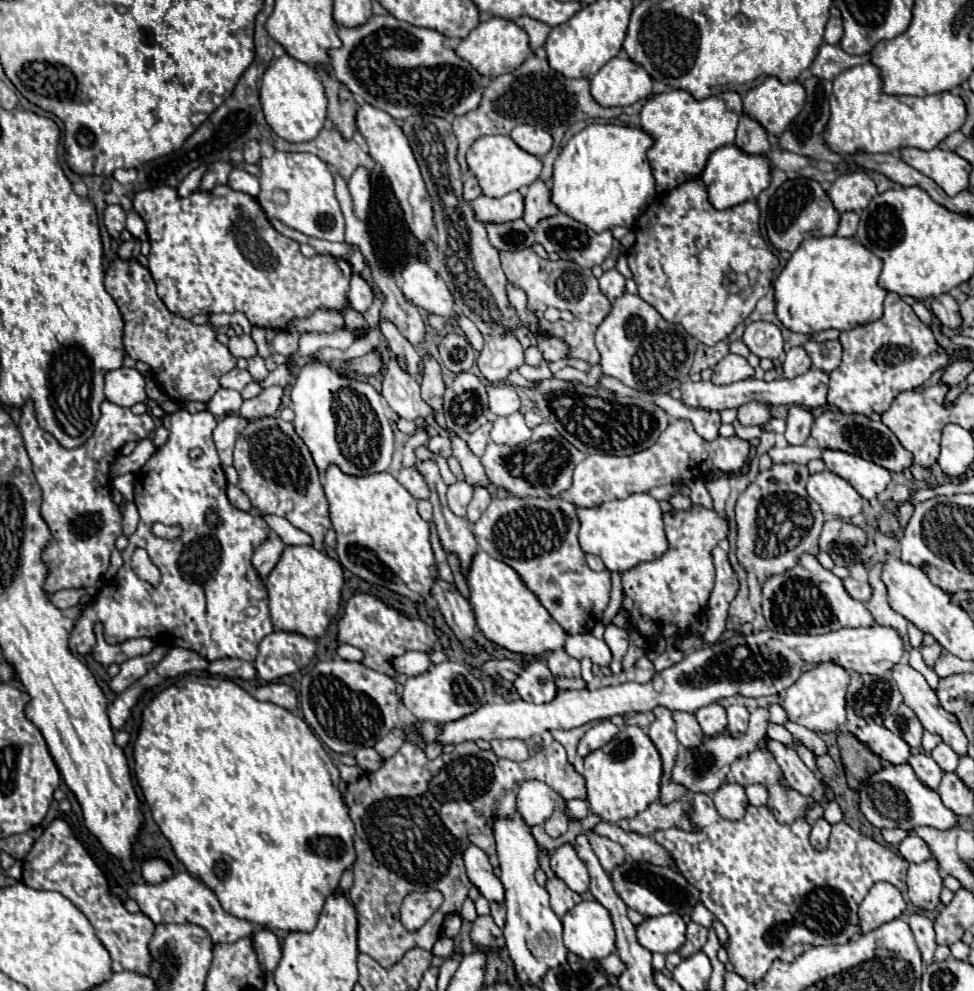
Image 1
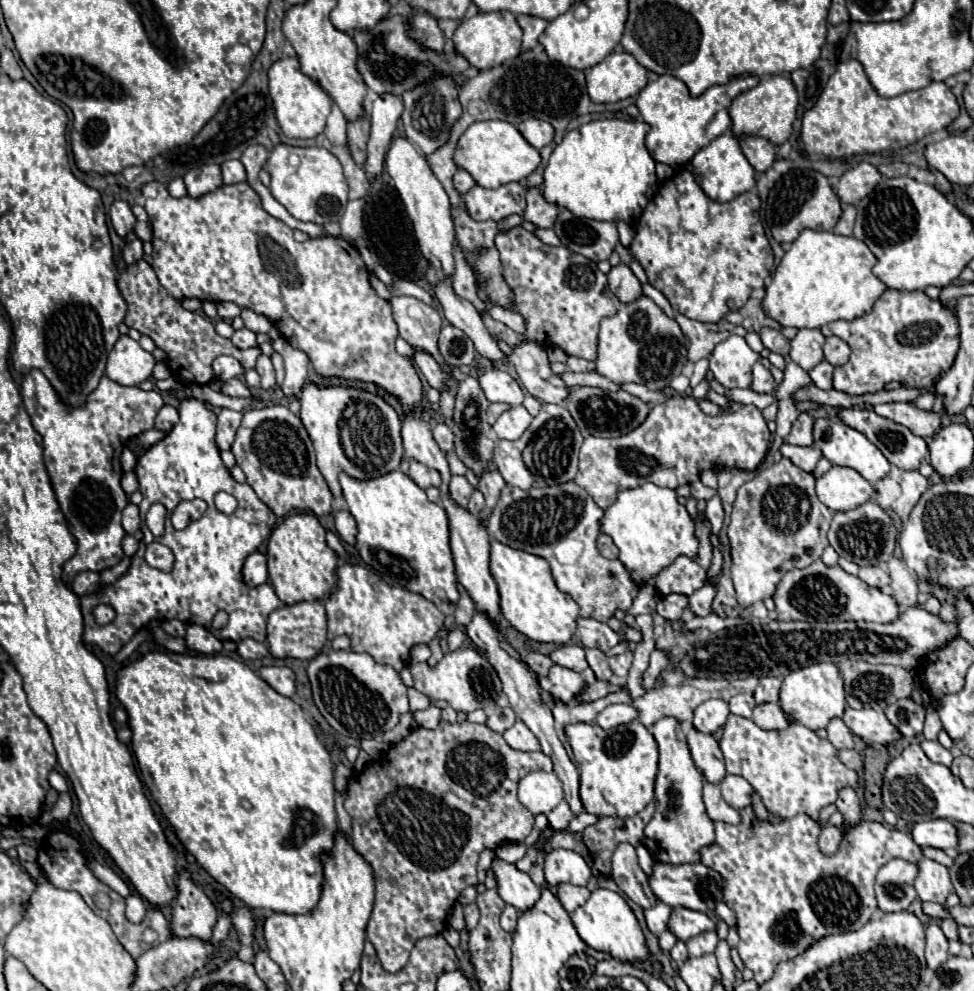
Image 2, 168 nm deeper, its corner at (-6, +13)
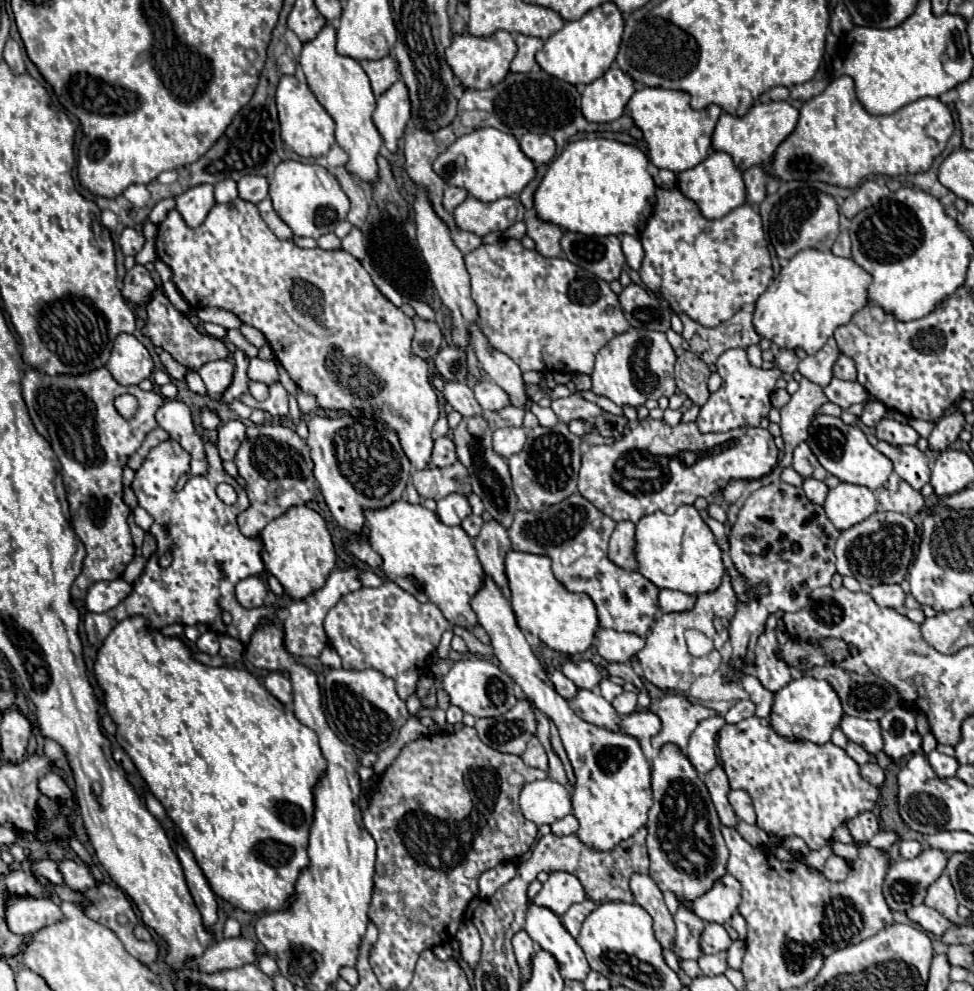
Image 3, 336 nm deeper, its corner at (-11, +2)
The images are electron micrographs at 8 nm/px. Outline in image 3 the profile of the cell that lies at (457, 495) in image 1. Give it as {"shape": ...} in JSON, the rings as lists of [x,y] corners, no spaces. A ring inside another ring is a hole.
{"shape":[[[449,495],[437,501],[437,517],[445,525],[459,525],[467,515],[471,515],[471,505],[463,495]]]}

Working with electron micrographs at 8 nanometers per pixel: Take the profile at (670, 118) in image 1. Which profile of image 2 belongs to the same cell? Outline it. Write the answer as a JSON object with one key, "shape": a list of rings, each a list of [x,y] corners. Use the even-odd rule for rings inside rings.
{"shape":[[[660,76],[656,82],[648,82],[638,94],[636,106],[644,122],[650,126],[650,132],[646,134],[646,148],[652,154],[652,158],[656,162],[668,164],[674,170],[684,170],[698,150],[702,150],[716,136],[732,128],[732,118],[728,110],[732,100],[738,94],[754,88],[756,84],[756,76],[740,76],[730,80],[728,84],[712,86],[702,96],[692,98],[688,94],[686,84],[674,76]]]}

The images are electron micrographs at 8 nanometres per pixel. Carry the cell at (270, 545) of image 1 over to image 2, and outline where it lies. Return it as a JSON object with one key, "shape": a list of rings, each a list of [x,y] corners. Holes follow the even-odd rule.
{"shape":[[[256,550],[252,552],[246,562],[244,562],[244,570],[242,570],[244,582],[248,586],[258,586],[264,584],[268,580],[268,564],[266,564],[266,554]]]}

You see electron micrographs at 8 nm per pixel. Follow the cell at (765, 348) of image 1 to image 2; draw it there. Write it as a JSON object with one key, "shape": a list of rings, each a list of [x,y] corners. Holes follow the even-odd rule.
{"shape":[[[762,328],[758,334],[760,334],[760,338],[762,338],[762,344],[764,344],[770,352],[778,352],[778,354],[782,354],[782,356],[788,356],[788,352],[790,352],[790,340],[788,340],[780,330]]]}

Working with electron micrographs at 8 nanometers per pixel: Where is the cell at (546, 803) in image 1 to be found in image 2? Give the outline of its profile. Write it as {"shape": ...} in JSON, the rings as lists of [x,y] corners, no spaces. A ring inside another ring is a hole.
{"shape":[[[536,770],[520,780],[518,800],[536,816],[548,814],[564,800],[564,792],[560,790],[560,780],[554,772]]]}

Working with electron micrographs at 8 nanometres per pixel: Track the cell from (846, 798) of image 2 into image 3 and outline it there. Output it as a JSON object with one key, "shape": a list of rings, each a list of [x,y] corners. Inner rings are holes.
{"shape":[[[865,811],[865,813],[857,815],[855,819],[847,821],[847,827],[849,827],[851,835],[855,837],[855,841],[863,843],[863,841],[873,839],[873,835],[879,831],[879,819],[871,811]]]}

